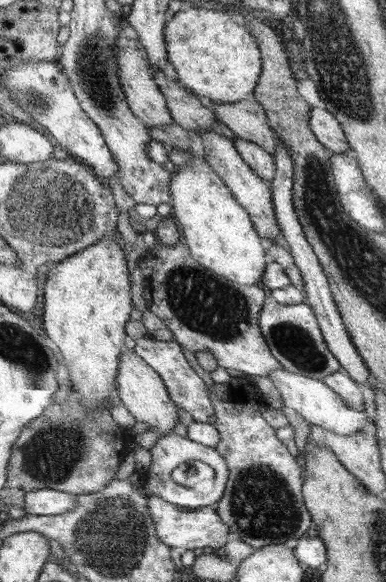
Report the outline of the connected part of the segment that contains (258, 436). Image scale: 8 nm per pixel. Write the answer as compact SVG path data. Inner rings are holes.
M235 377L227 383L213 384L208 387L210 398L216 407L214 426L220 431L221 441L216 447L225 456L230 469L230 478L226 492L216 510L221 519L232 529L231 536L244 541L254 548L271 544L287 543L287 539L297 539L307 535L313 527L312 512L304 500L305 466L299 456L293 455L281 439L275 428L265 419L263 408L265 399L257 386L244 377Z

